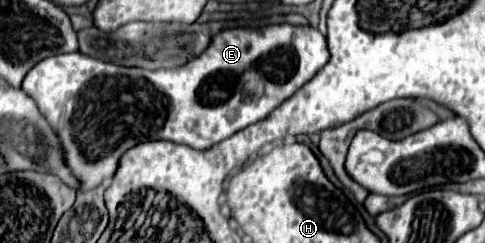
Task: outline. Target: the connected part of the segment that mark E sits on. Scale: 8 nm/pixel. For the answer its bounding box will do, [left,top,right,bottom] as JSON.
[22,25,330,189]

